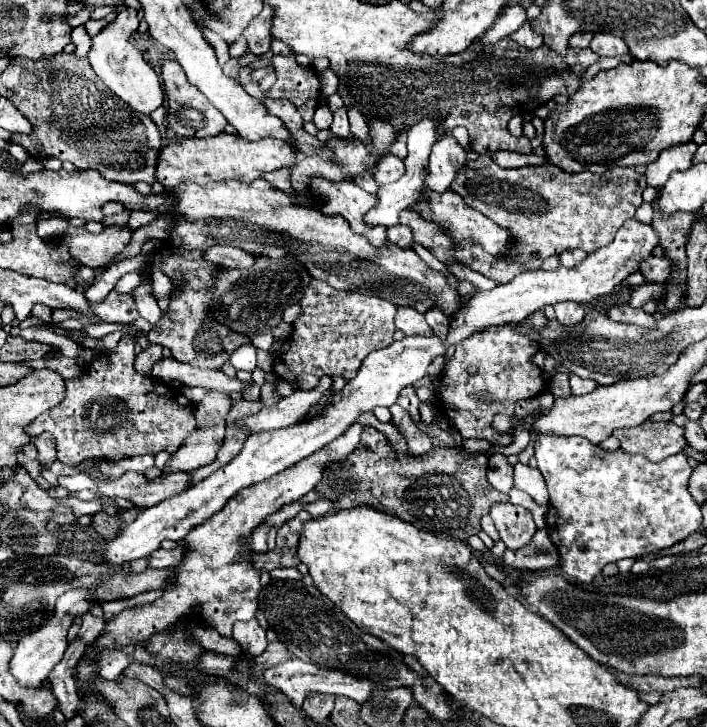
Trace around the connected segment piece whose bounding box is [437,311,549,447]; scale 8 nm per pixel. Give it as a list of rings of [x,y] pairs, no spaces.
[[[535,311],[535,315],[529,315],[519,327],[489,327],[455,347],[455,355],[445,363],[437,395],[441,413],[449,417],[463,439],[485,439],[501,447],[513,443],[513,435],[497,435],[497,431],[493,431],[493,417],[497,413],[513,415],[519,399],[537,397],[547,389],[543,371],[533,363],[533,355],[539,349],[529,335],[531,331],[541,331],[545,323],[549,321],[543,311]]]

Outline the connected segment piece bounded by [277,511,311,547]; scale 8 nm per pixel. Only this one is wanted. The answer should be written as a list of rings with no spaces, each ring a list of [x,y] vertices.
[[[301,511],[301,515],[297,515],[295,519],[291,519],[289,523],[285,523],[279,531],[277,531],[277,547],[295,547],[297,539],[299,539],[299,531],[303,527],[303,523],[311,519],[311,515],[307,511]]]

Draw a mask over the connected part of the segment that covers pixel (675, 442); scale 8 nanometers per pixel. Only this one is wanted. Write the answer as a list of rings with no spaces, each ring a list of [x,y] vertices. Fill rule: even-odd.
[[[650,419],[639,427],[616,429],[613,435],[619,439],[625,453],[639,453],[649,461],[661,461],[679,453],[687,445],[681,427],[675,423],[653,422]]]

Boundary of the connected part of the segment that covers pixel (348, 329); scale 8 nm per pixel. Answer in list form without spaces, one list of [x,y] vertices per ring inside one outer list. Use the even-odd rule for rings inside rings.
[[[313,279],[303,299],[299,301],[301,315],[293,321],[293,333],[283,343],[281,351],[273,353],[273,371],[289,381],[295,389],[313,389],[321,375],[341,375],[353,379],[363,359],[377,349],[393,343],[395,311],[397,305],[381,297],[363,293],[339,291],[325,281]],[[341,313],[349,313],[343,315]]]

